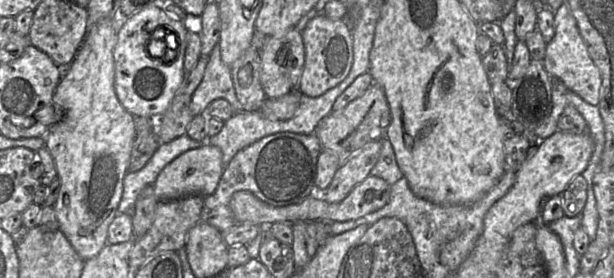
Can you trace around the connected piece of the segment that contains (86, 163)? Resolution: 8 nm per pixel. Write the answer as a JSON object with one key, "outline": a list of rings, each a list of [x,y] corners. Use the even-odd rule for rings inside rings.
{"outline":[[[102,19],[89,26],[75,58],[68,67],[62,68],[64,73],[55,90],[53,102],[53,110],[61,112],[61,118],[50,126],[44,137],[45,147],[55,161],[57,176],[60,178],[60,192],[53,206],[59,229],[84,261],[98,255],[107,244],[108,228],[118,215],[123,180],[128,172],[136,138],[134,116],[121,105],[114,87],[113,50],[120,21],[121,19]]]}

